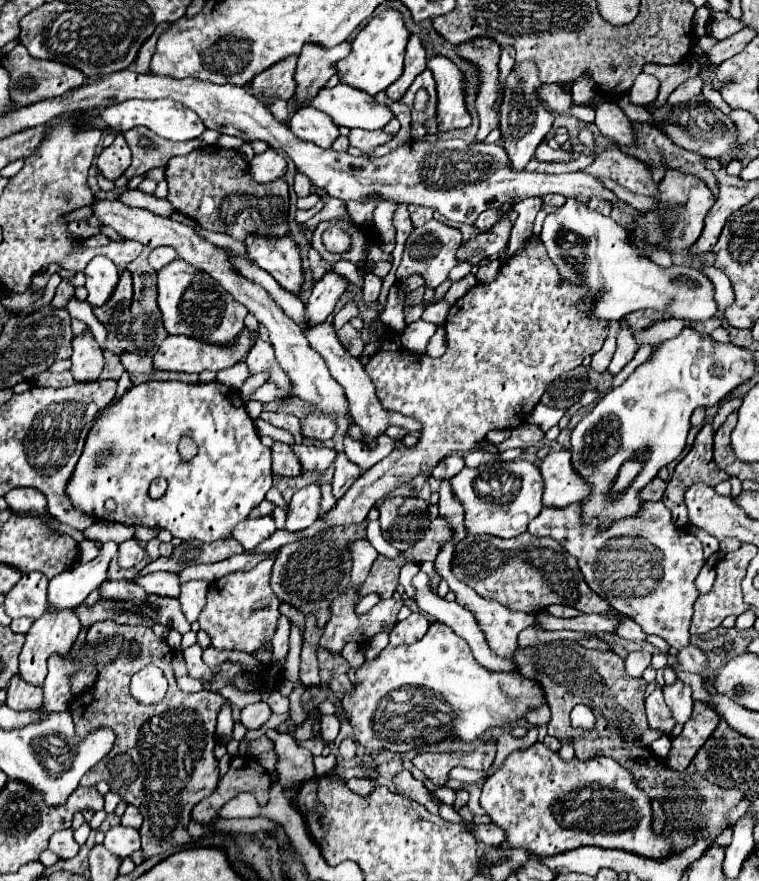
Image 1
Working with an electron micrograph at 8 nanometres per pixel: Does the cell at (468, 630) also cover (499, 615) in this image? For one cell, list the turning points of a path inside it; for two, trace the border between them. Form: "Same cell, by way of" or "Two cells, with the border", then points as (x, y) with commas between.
Two cells, with the border (452, 599), (473, 614), (489, 643), (490, 649), (499, 658), (513, 661)

